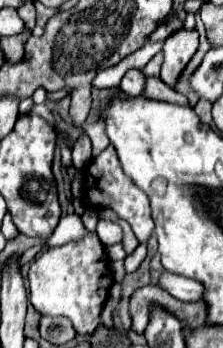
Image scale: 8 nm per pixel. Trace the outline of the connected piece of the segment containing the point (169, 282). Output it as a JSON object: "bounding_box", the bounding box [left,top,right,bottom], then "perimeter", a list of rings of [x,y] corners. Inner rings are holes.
{"bounding_box":[158,271,204,301],"perimeter":[[[164,271],[160,275],[158,285],[178,301],[200,301],[200,293],[204,291],[204,289],[200,289],[198,281],[192,281],[184,275],[176,275],[170,271]]]}

